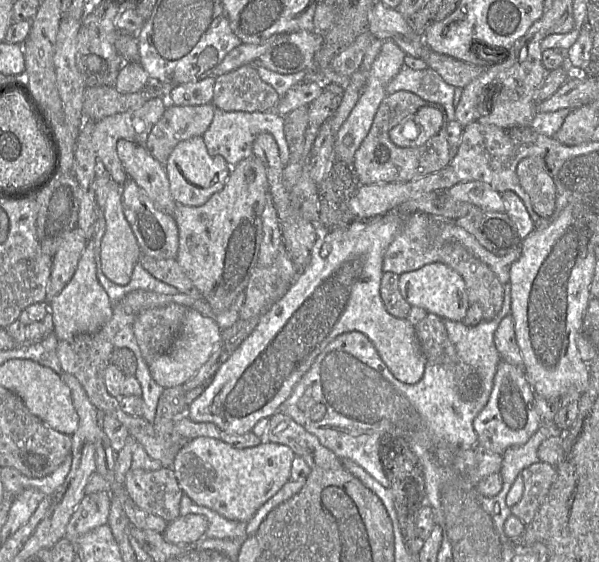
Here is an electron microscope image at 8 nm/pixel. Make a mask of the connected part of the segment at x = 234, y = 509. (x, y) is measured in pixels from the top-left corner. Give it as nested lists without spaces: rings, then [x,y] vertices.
[[[198,437],[186,440],[175,456],[172,469],[179,487],[195,504],[212,509],[229,520],[248,522],[267,500],[290,481],[295,456],[288,446],[265,439],[255,447],[237,449],[219,438]]]

